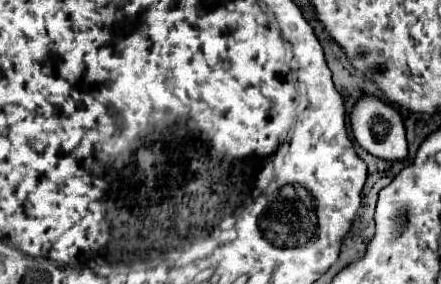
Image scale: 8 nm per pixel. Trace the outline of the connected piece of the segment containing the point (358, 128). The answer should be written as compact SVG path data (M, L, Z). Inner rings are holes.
M364 96L352 110L352 130L354 130L356 142L372 156L388 160L388 162L398 162L398 160L402 162L408 158L408 140L406 140L404 124L394 106L384 104L376 98Z

